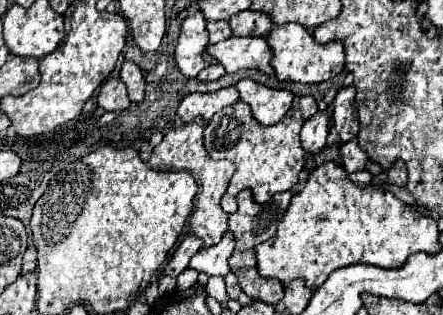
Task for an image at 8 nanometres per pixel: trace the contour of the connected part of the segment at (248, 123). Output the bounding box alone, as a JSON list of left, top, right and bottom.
[203,102,307,214]

